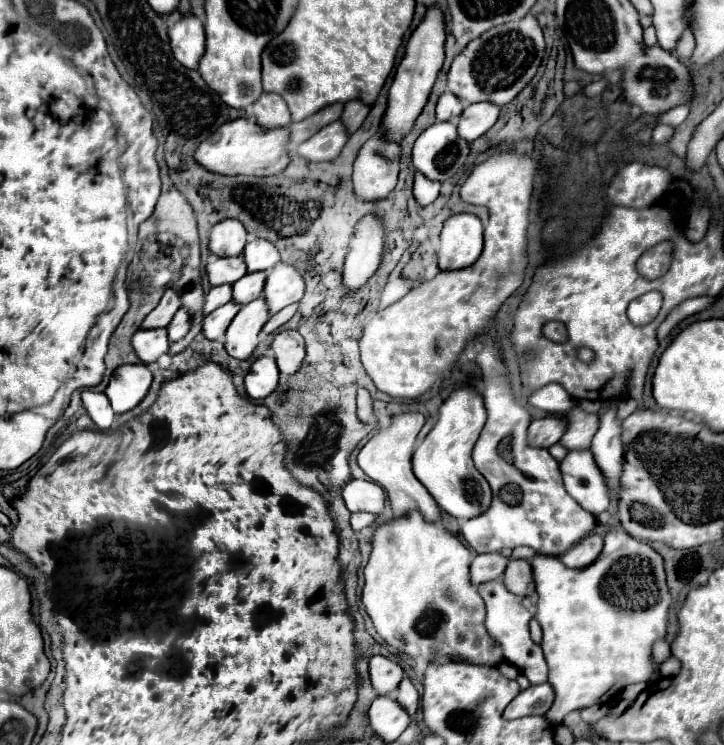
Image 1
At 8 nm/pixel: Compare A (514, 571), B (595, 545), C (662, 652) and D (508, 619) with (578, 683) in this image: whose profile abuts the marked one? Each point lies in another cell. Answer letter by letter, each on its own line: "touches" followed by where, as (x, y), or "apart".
A: touches (533, 576)
B: touches (588, 564)
C: touches (650, 652)
D: touches (545, 660)

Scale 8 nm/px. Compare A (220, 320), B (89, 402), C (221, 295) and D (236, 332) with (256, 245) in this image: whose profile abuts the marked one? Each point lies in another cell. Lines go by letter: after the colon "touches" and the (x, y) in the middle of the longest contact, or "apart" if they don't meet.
A: apart
B: apart
C: apart
D: apart

